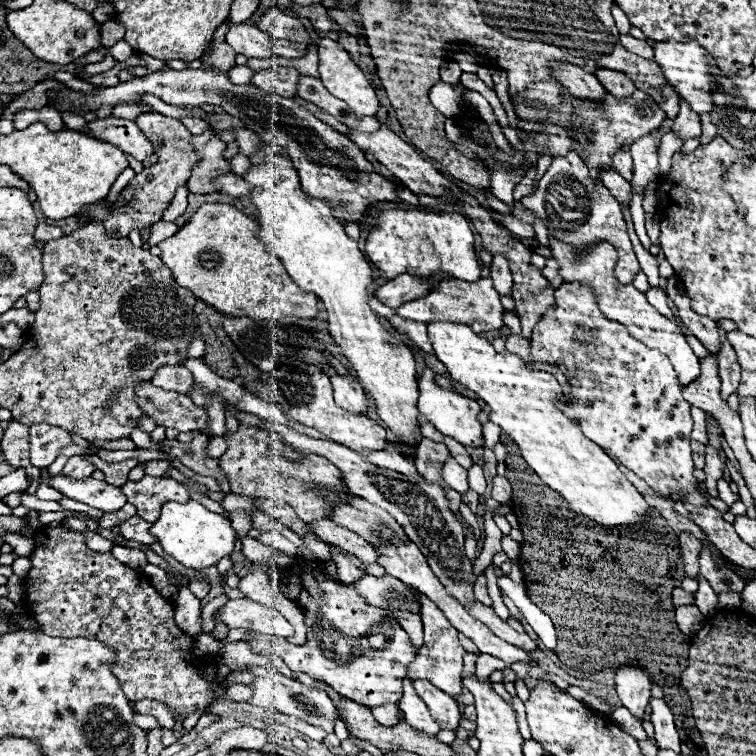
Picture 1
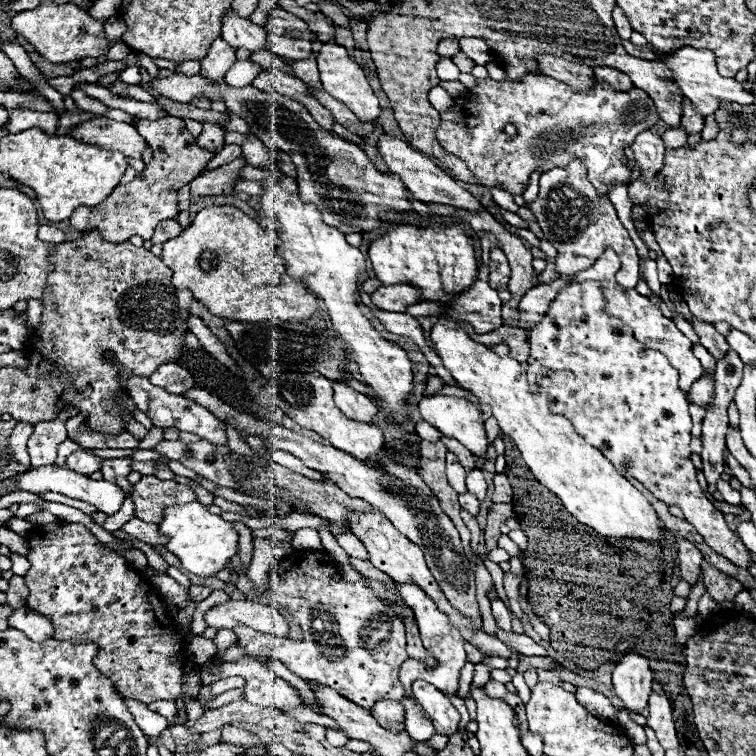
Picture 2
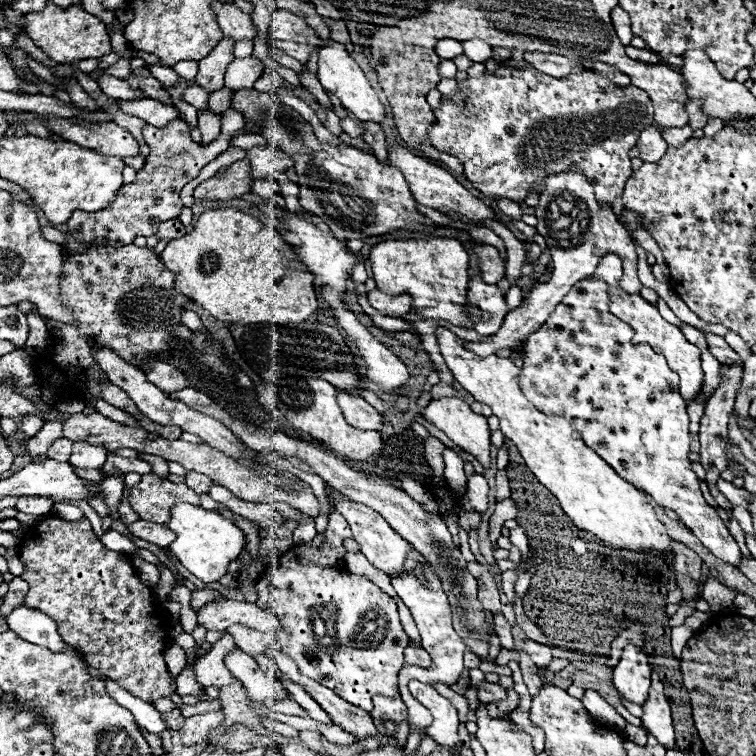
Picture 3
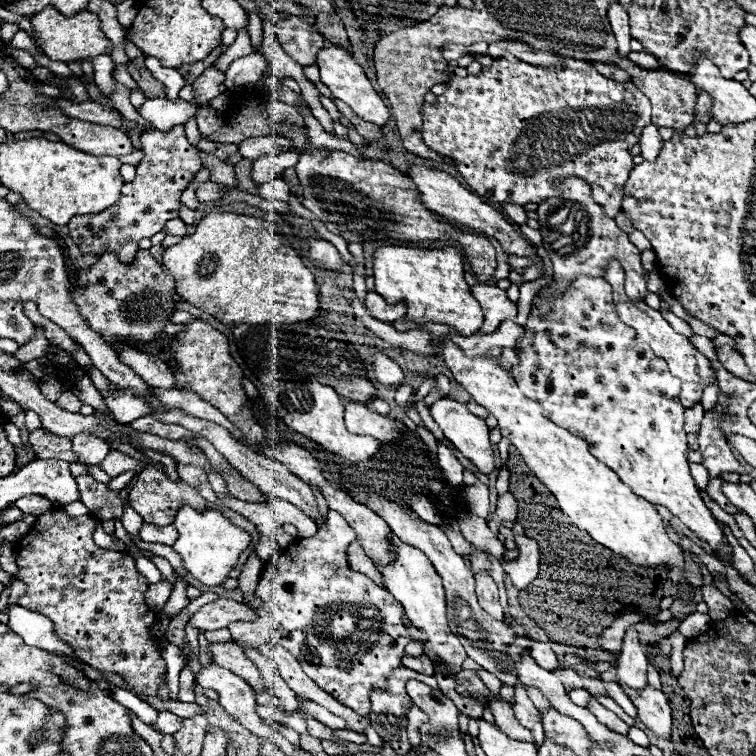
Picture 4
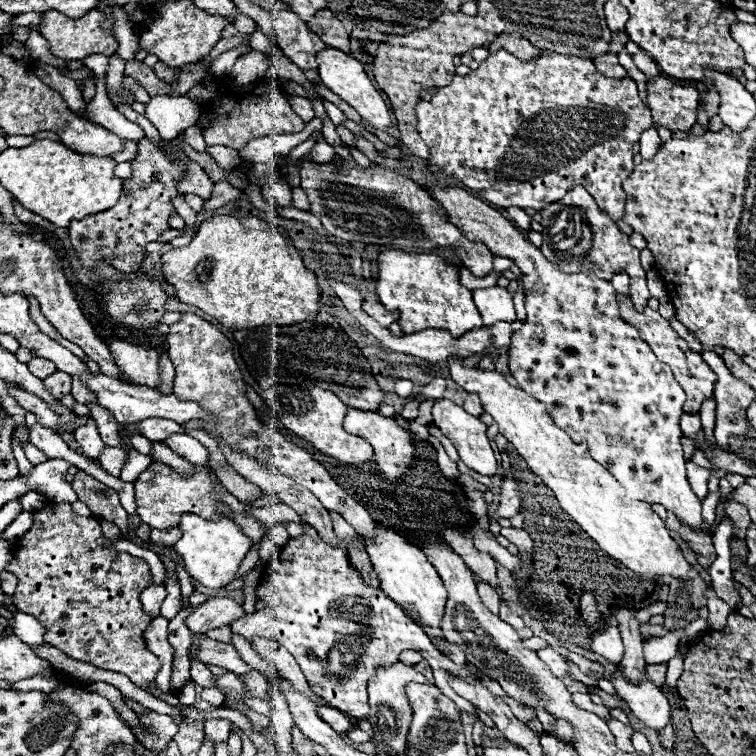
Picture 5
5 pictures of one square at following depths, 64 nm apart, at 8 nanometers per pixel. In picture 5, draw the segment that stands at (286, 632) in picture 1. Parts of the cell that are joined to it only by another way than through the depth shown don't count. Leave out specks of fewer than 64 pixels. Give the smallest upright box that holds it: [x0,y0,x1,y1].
[186,598,246,634]

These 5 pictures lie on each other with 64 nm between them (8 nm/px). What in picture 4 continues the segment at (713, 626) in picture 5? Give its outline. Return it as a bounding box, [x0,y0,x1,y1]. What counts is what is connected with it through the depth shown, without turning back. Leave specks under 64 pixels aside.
[702,586,732,622]

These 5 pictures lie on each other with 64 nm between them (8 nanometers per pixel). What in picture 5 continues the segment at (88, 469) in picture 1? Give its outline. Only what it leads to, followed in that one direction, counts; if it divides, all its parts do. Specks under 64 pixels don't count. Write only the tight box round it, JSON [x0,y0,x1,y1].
[74,418,106,458]

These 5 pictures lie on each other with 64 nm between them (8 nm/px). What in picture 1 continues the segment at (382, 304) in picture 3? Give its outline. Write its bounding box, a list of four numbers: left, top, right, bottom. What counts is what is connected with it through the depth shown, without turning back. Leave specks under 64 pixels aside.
[374,274,428,308]

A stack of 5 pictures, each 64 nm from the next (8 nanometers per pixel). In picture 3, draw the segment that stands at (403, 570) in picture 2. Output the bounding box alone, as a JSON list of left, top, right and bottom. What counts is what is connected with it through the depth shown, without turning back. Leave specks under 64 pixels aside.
[332,492,412,574]

